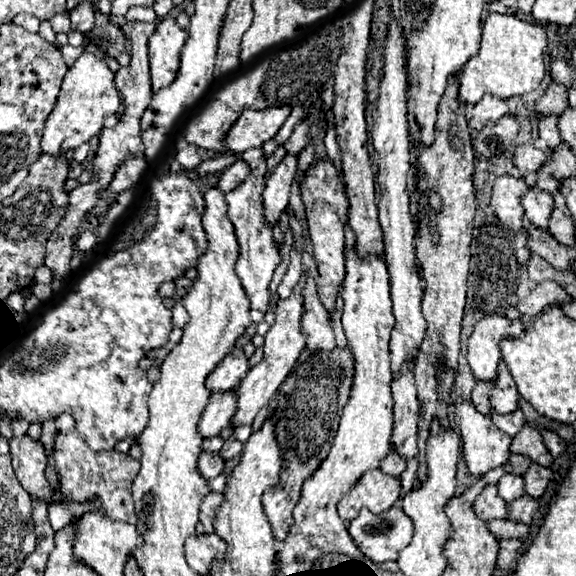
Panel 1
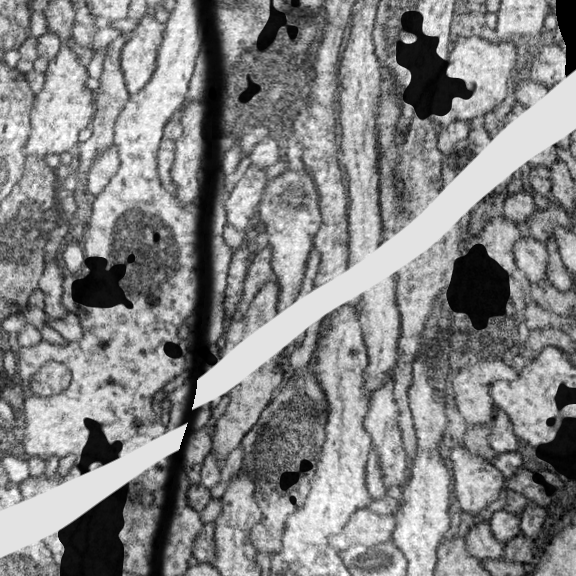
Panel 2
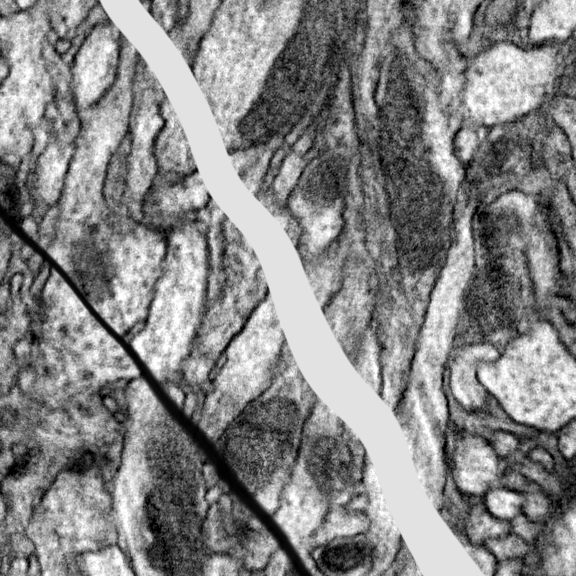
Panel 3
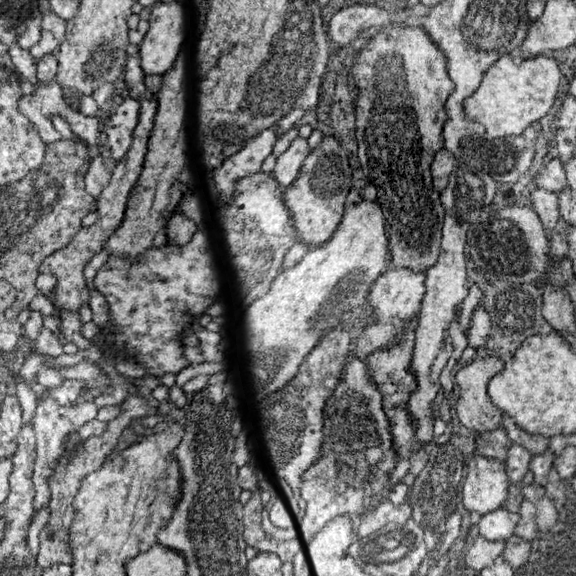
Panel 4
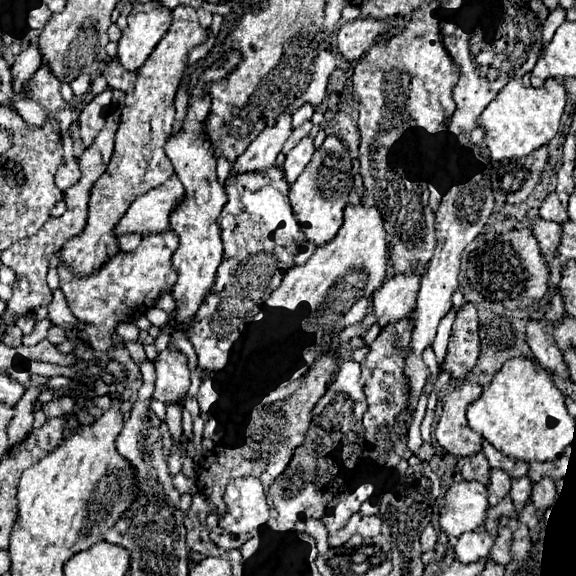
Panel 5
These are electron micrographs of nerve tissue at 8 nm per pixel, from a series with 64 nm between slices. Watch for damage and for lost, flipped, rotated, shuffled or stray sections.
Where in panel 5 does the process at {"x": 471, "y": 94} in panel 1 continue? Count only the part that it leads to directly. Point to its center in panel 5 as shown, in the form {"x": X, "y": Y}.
{"x": 520, "y": 121}

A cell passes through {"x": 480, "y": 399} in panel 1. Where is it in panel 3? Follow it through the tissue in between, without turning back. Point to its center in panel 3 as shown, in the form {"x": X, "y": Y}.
{"x": 478, "y": 423}

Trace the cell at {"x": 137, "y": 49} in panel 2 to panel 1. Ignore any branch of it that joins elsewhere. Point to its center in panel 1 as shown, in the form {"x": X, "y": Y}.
{"x": 165, "y": 47}

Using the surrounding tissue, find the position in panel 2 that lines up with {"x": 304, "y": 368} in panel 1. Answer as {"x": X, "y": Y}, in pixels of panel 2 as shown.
{"x": 270, "y": 416}

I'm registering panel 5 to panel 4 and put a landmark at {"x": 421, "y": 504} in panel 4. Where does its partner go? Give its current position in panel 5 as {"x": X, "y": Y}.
{"x": 392, "y": 519}

